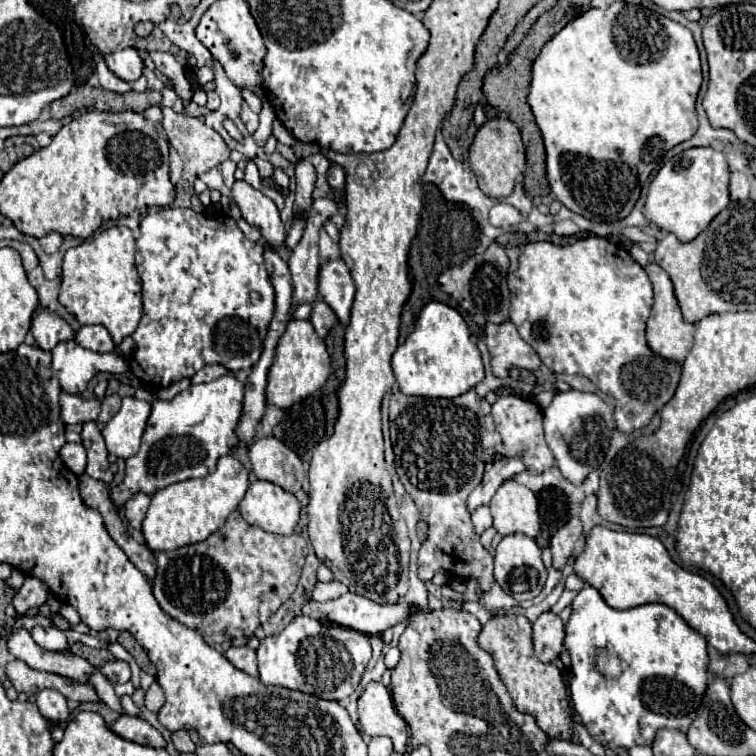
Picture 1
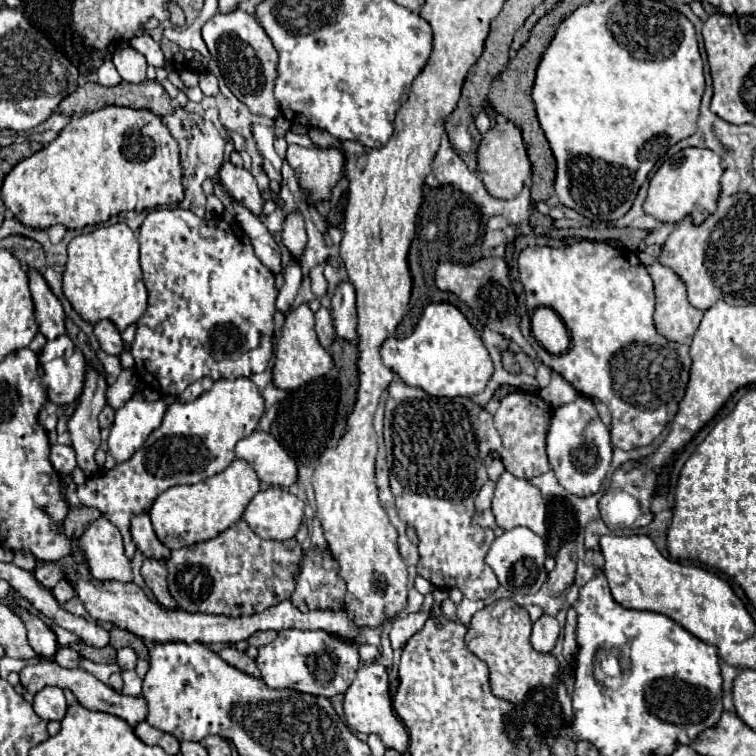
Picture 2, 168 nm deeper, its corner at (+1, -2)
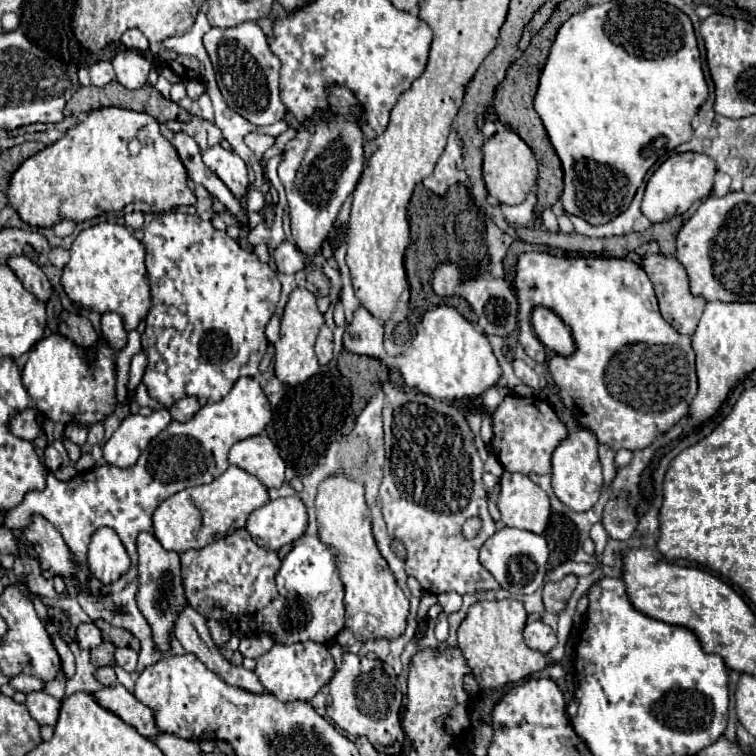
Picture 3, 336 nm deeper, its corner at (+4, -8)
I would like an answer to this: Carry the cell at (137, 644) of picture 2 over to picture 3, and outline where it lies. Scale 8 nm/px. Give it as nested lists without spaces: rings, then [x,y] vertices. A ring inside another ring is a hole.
[[[102,618],[96,620],[96,626],[102,630],[104,640],[110,640],[114,646],[118,646],[118,648],[122,648],[122,646],[130,646],[130,648],[138,650],[138,648],[136,648],[136,638],[134,638],[128,630],[124,630],[124,628],[116,628],[116,626],[110,626],[110,624],[104,622]]]

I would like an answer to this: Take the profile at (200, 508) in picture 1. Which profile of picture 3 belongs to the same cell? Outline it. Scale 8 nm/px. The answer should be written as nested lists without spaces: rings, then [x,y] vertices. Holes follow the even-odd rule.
[[[228,466],[228,470],[210,484],[194,486],[166,498],[154,512],[154,536],[166,550],[178,554],[190,548],[198,550],[238,528],[244,528],[248,516],[268,500],[268,490],[256,476],[238,466]]]

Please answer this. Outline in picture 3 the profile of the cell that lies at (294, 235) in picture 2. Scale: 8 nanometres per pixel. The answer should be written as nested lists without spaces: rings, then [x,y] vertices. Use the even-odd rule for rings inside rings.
[[[282,242],[274,250],[274,262],[278,272],[298,272],[304,268],[304,256],[296,250],[292,242]]]

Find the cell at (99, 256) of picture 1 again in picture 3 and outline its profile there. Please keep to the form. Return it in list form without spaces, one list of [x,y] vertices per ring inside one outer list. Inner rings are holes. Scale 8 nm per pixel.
[[[102,222],[96,226],[90,226],[78,234],[70,248],[70,262],[62,270],[62,286],[68,298],[82,308],[96,310],[100,314],[104,312],[118,312],[124,318],[126,330],[134,330],[148,314],[150,310],[150,286],[146,276],[146,264],[144,264],[144,246],[142,242],[126,230],[122,224],[114,222]]]

